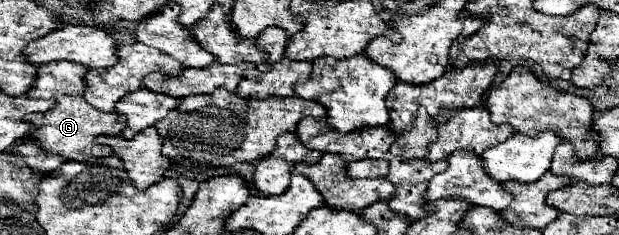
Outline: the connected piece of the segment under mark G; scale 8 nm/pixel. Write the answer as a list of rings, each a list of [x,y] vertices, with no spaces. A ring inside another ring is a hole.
[[[48,62],[46,66],[40,66],[36,72],[36,80],[26,96],[30,98],[54,98],[56,106],[44,114],[30,114],[26,116],[26,122],[34,124],[36,132],[30,132],[28,138],[36,140],[40,148],[48,150],[50,154],[64,156],[64,160],[72,162],[86,162],[88,158],[106,158],[112,154],[108,146],[96,146],[96,136],[118,136],[122,130],[122,118],[114,112],[100,112],[92,106],[88,106],[82,98],[86,84],[84,84],[84,66],[74,66],[70,62]]]

